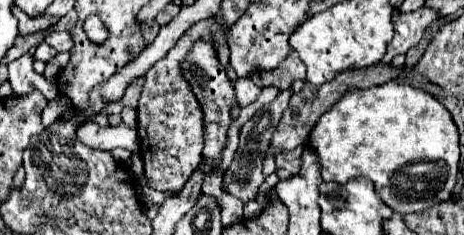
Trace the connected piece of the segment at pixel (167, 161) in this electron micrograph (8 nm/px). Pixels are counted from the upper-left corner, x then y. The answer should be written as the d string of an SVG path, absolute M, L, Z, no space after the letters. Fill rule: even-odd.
M213 18L201 20L191 30L187 30L179 38L177 46L169 50L165 58L155 62L155 66L145 74L145 84L141 88L141 96L137 104L141 158L143 158L143 168L145 168L149 186L159 192L177 194L187 182L187 178L193 174L193 170L199 166L199 160L203 158L201 156L203 152L203 112L189 84L181 76L179 64L187 56L195 40L203 38L211 42L209 30L219 30L223 34L229 32L229 30L221 30Z

